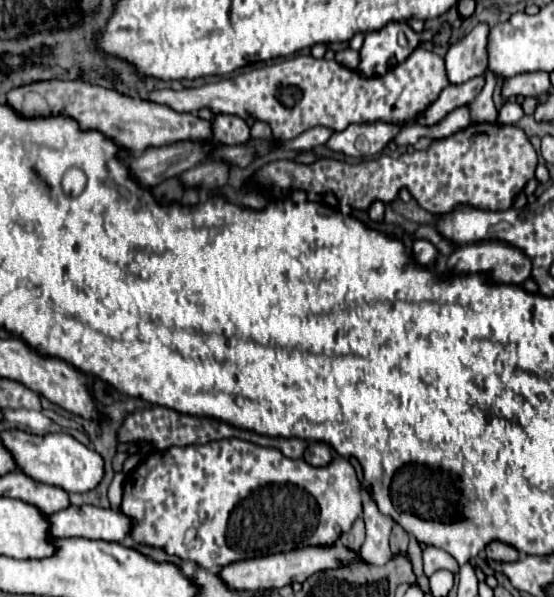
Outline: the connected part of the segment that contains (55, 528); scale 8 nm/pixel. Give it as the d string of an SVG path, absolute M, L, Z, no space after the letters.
M69 505L65 511L47 515L53 537L85 537L103 541L121 541L129 535L131 519L121 511L99 509L93 505Z

